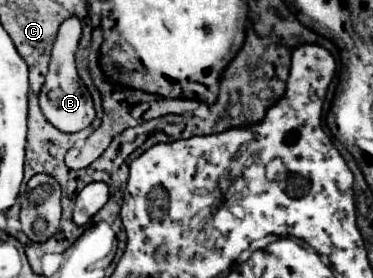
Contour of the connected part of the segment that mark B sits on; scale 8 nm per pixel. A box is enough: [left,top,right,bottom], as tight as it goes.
[39,16,95,132]

